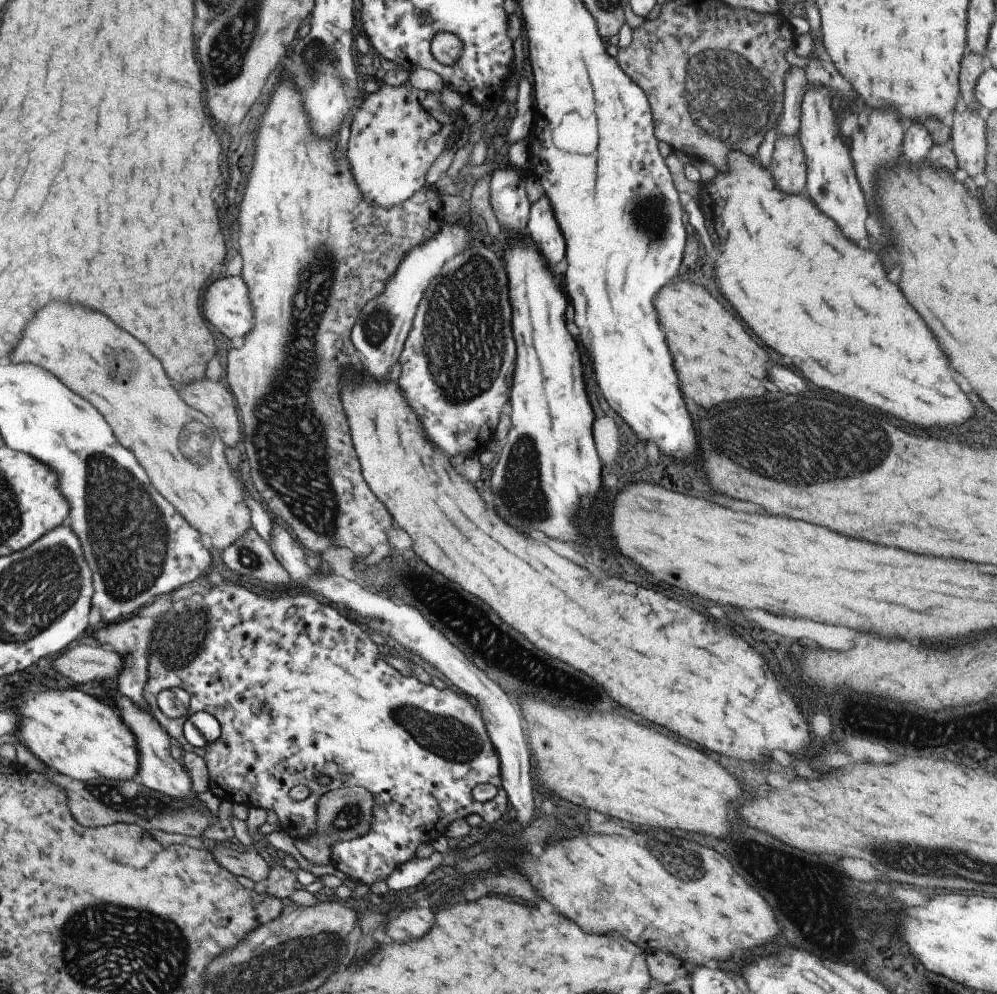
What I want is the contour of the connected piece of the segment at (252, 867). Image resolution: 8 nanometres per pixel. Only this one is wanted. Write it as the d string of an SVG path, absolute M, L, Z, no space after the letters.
M234 843L208 844L209 852L222 868L233 876L245 876L251 882L264 882L270 868L255 850L238 852Z

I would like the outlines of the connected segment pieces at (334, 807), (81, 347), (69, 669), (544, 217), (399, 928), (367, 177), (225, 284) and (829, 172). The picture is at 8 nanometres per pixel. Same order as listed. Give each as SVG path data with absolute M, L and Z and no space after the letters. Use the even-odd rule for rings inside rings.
M341 786L337 789L327 790L319 796L317 800L317 810L315 812L315 824L317 824L317 830L311 838L307 838L307 834L301 838L291 838L293 846L297 849L299 854L307 862L311 864L325 864L329 863L331 858L331 850L329 846L331 844L337 844L337 842L349 842L358 836L363 836L368 830L371 824L371 808L373 808L373 798L371 794L361 788L361 786Z
M49 304L23 330L19 342L7 358L8 362L13 364L29 362L45 368L45 371L55 374L55 378L61 380L61 384L65 384L73 394L93 404L93 408L97 408L97 412L105 416L109 428L113 428L117 442L129 448L133 456L137 456L137 462L145 468L153 488L187 520L189 526L193 526L199 534L205 534L205 538L209 536L211 546L215 550L221 553L221 550L233 544L233 540L241 538L249 530L251 520L241 482L233 476L233 468L225 464L227 460L223 456L224 445L213 424L210 424L210 420L204 414L191 410L181 402L181 398L171 388L171 382L165 376L157 358L153 358L141 342L137 342L121 328L117 328L105 316L101 316L99 312L89 312L81 306ZM117 356L131 358L133 372L131 376L127 376L127 380L117 380L113 376L111 360Z
M69 646L59 658L50 661L57 672L71 678L75 684L85 682L107 682L113 680L123 666L123 660L113 650L103 650L101 646Z
M540 196L535 204L529 204L529 208L531 208L529 222L527 222L529 236L535 244L535 248L539 250L539 254L543 256L547 268L555 272L557 264L565 256L565 242L559 232L559 226L555 224L553 212L551 212L545 196Z
M411 908L399 914L393 913L387 916L387 920L389 922L385 922L385 936L397 944L419 940L433 926L433 914L427 908Z
M377 77L377 82L379 82L378 89L374 93L362 93L360 102L356 110L352 113L346 147L346 158L347 164L349 164L349 170L351 170L351 176L353 176L353 180L355 180L355 186L357 186L359 192L361 192L361 198L367 200L367 202L371 202L373 206L391 208L391 206L397 206L397 204L405 202L413 192L417 192L421 186L425 185L427 170L429 170L429 166L435 162L435 158L445 150L445 146L447 146L447 142L449 142L449 136L451 136L451 134L463 135L463 130L468 128L468 125L465 120L463 120L459 110L452 110L450 112L444 111L445 106L440 100L441 92L423 92L423 90L417 90L417 88L411 86L404 86L404 84L400 86L391 86L385 84L383 81L379 81L379 77Z
M241 278L215 280L203 296L203 316L227 338L243 338L253 330L253 308ZM207 300L207 310L205 310Z
M817 85L807 90L802 96L799 108L799 138L805 166L807 166L807 186L805 192L809 200L815 204L819 212L823 212L827 218L831 218L841 234L859 244L861 240L867 240L865 232L865 218L867 210L863 204L863 194L857 186L857 180L853 176L853 166L847 154L847 148L843 146L839 138L839 126L831 112L831 89L825 85ZM829 94L829 96L827 96Z

